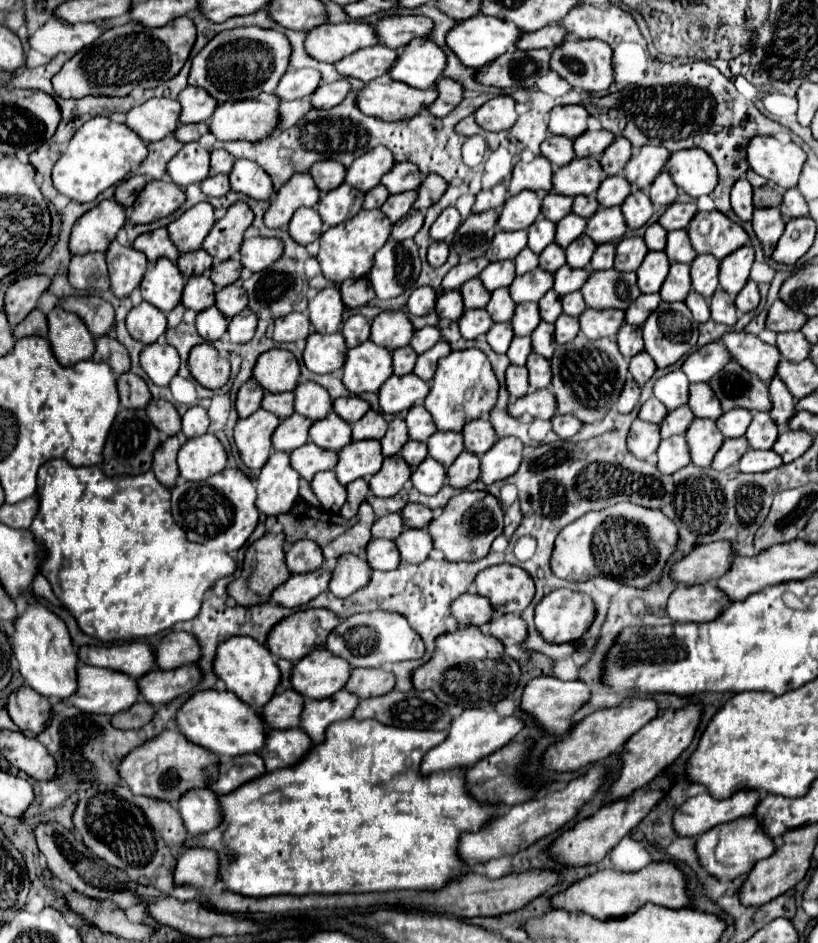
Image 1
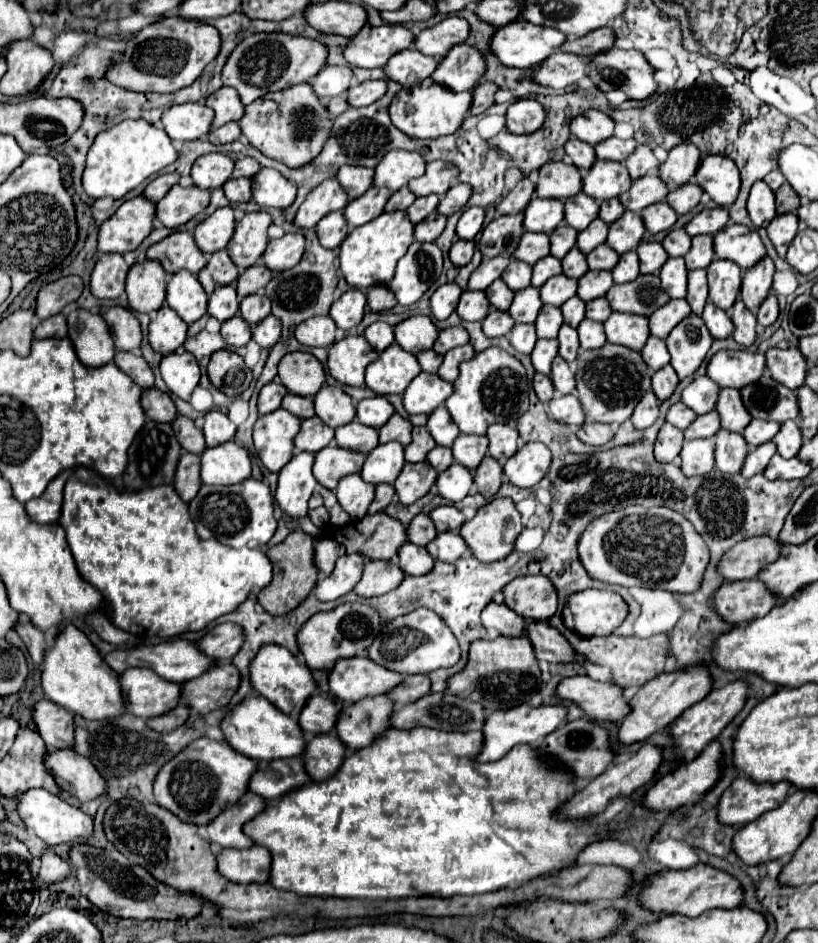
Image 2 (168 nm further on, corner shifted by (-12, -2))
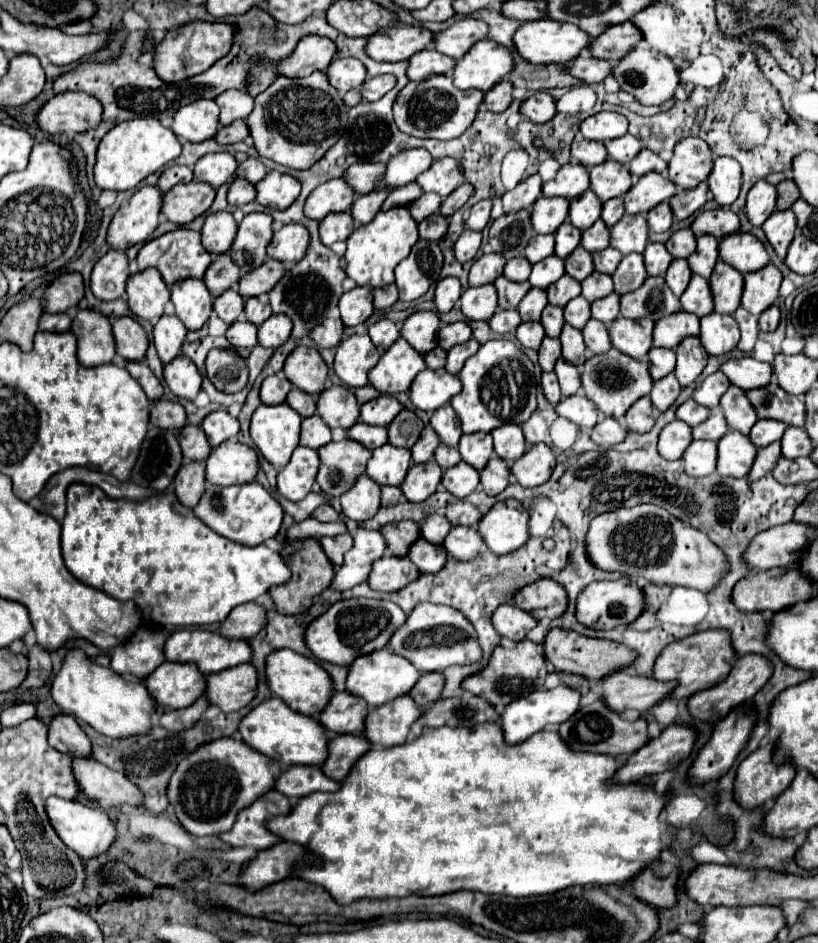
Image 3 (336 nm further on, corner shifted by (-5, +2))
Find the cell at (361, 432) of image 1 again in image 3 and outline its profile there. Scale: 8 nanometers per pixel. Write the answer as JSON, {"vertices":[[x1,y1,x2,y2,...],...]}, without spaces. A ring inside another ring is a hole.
{"vertices":[[401,410,399,412,399,416,389,424,389,442,393,444,393,446,403,446,403,448,411,448,415,442,417,442,417,438,419,438,419,434,421,434,421,430,423,430,423,422,421,422,421,418,417,418,415,416,415,412,411,412,411,410]]}

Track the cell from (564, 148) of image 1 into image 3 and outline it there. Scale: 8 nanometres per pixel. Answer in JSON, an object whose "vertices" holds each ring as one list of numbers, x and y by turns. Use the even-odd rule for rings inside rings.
{"vertices":[[577,134,571,144,571,158,575,162,591,168,591,166,597,166,607,160,607,150,605,150,603,142,589,142,581,134]]}

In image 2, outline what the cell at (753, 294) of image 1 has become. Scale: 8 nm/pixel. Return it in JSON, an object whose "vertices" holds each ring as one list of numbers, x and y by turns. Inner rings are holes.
{"vertices":[[772,292,760,304,760,310,758,310,756,318,758,318,758,324,762,324,762,326,770,326,778,318,778,300,776,300,776,296]]}

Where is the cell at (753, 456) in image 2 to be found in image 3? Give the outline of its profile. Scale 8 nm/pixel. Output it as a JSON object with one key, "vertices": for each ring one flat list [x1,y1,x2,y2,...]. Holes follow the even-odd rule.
{"vertices":[[773,442,767,448,759,450,757,458,753,462,753,468,749,472,749,478,757,480,757,478,763,478,765,474,769,474,773,470,773,466,777,464,779,456,781,456,781,444,779,442]]}

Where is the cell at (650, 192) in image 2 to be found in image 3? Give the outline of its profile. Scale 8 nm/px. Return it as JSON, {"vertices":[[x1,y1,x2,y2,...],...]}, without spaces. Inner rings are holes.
{"vertices":[[649,172,639,178,637,184,631,186,631,190,623,196,625,200,625,212,627,214,647,214,657,204,669,200,679,190,665,174]]}

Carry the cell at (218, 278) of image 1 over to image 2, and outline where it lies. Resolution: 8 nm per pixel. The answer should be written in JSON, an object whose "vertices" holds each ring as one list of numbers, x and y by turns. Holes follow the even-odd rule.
{"vertices":[[260,262,250,266,248,270,242,270,236,278,238,298,244,298,248,294,254,294,254,292,262,290,268,284,268,280,272,280,272,272,266,266,262,266]]}

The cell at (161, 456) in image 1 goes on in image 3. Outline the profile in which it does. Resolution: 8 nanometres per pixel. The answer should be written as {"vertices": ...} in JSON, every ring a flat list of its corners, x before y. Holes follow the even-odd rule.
{"vertices":[[185,460,173,480,173,486,181,504,187,508,197,506,197,498,205,492,205,462]]}

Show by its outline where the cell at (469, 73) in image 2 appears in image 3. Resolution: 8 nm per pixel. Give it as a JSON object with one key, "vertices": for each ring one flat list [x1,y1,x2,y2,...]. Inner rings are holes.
{"vertices":[[481,40,469,54,457,60,455,70,451,72,455,86,463,90,477,88,489,92,515,68,515,56,515,50,509,50,493,40]]}

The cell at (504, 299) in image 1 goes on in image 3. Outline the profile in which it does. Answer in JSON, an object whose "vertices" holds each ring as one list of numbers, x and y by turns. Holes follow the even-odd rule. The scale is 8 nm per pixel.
{"vertices":[[531,288,529,294,521,300,519,304,519,314,523,320,541,320,541,312,543,308,547,306,547,292,545,290,539,290,539,288]]}

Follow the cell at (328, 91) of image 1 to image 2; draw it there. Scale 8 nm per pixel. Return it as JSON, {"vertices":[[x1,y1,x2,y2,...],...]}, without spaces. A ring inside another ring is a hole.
{"vertices":[[370,80,370,82,360,82,360,84,352,84,348,88,346,100,348,106,368,106,372,102,376,102,382,94,386,92,386,80]]}

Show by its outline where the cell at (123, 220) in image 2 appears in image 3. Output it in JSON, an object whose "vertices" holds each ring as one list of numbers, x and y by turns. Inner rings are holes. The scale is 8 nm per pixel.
{"vertices":[[143,186,127,206,121,206,107,232,111,248,127,250,137,242,147,242,159,226,161,202,163,194,157,186]]}

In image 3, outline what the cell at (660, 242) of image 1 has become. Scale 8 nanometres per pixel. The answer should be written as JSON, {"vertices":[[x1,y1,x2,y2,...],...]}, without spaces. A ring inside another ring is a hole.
{"vertices":[[691,228,679,230,667,240,665,246,673,258,689,258,697,248,697,236,693,234]]}

